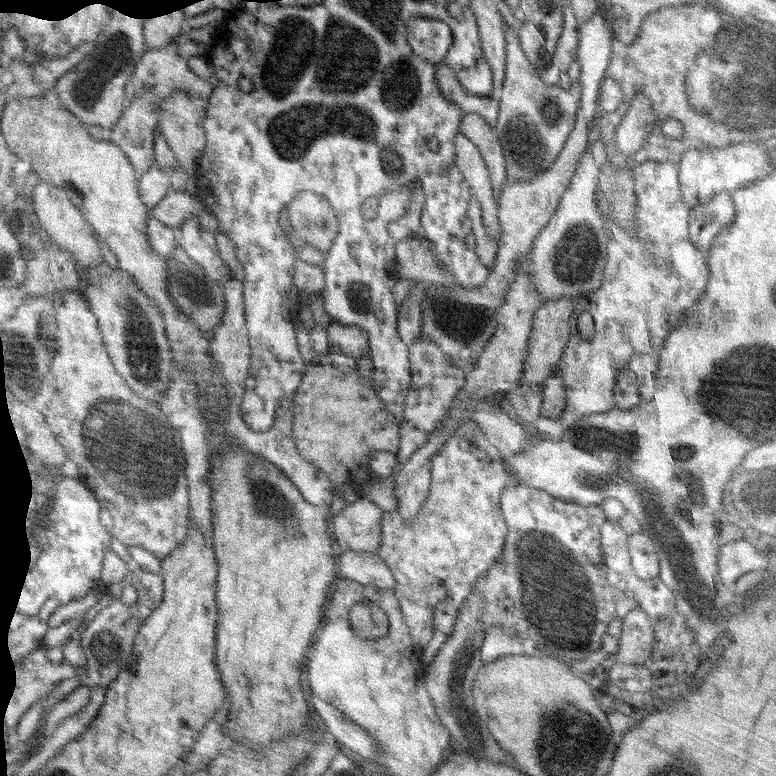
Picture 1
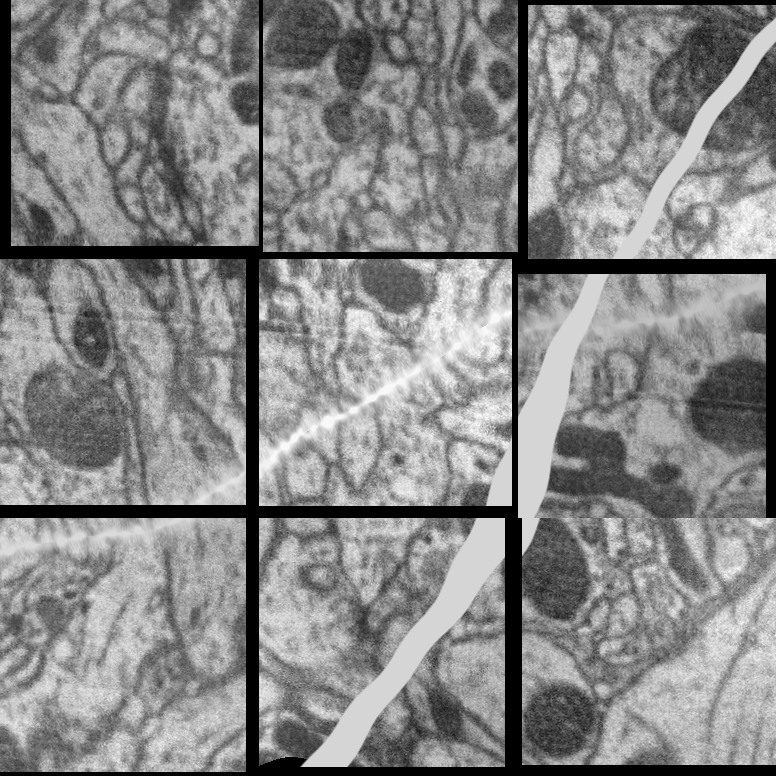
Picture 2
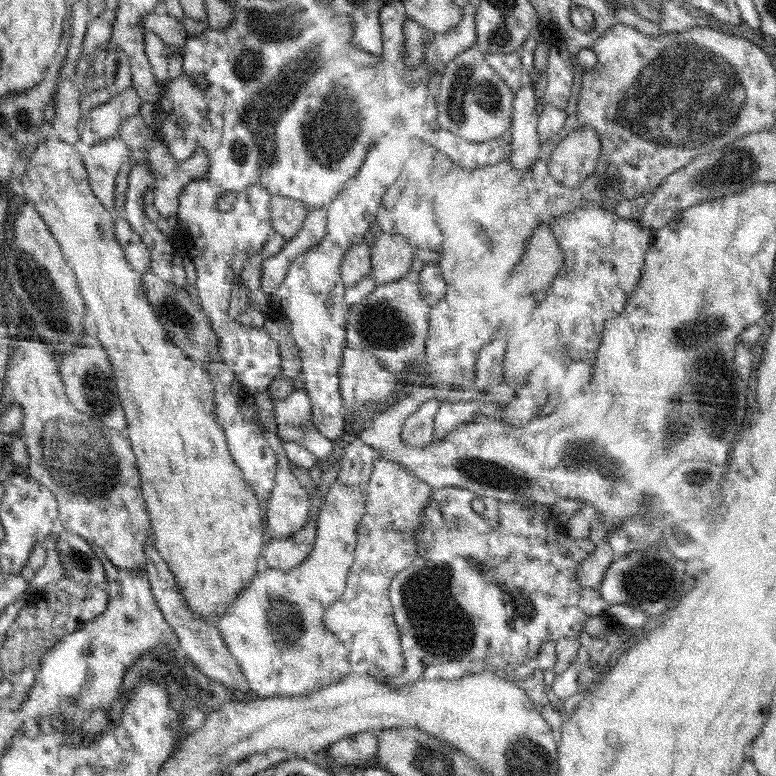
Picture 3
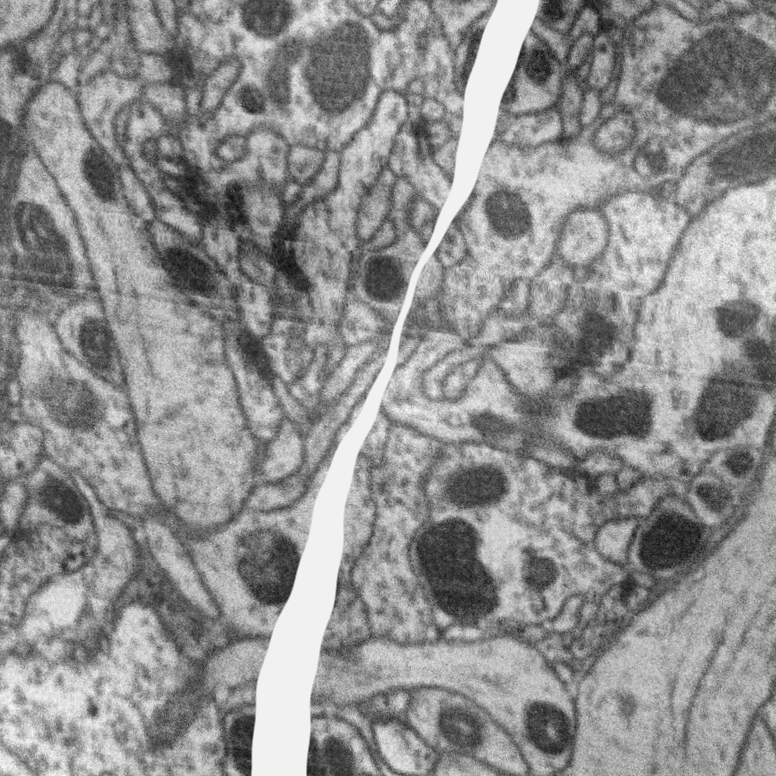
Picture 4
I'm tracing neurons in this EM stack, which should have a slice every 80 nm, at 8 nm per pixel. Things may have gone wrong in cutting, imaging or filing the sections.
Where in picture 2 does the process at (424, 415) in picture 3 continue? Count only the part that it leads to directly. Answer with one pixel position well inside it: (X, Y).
(373, 525)

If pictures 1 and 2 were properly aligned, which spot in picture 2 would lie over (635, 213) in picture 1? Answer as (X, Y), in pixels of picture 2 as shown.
(607, 219)

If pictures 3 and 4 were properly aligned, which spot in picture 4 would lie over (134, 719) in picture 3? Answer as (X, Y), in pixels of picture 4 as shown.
(122, 661)

